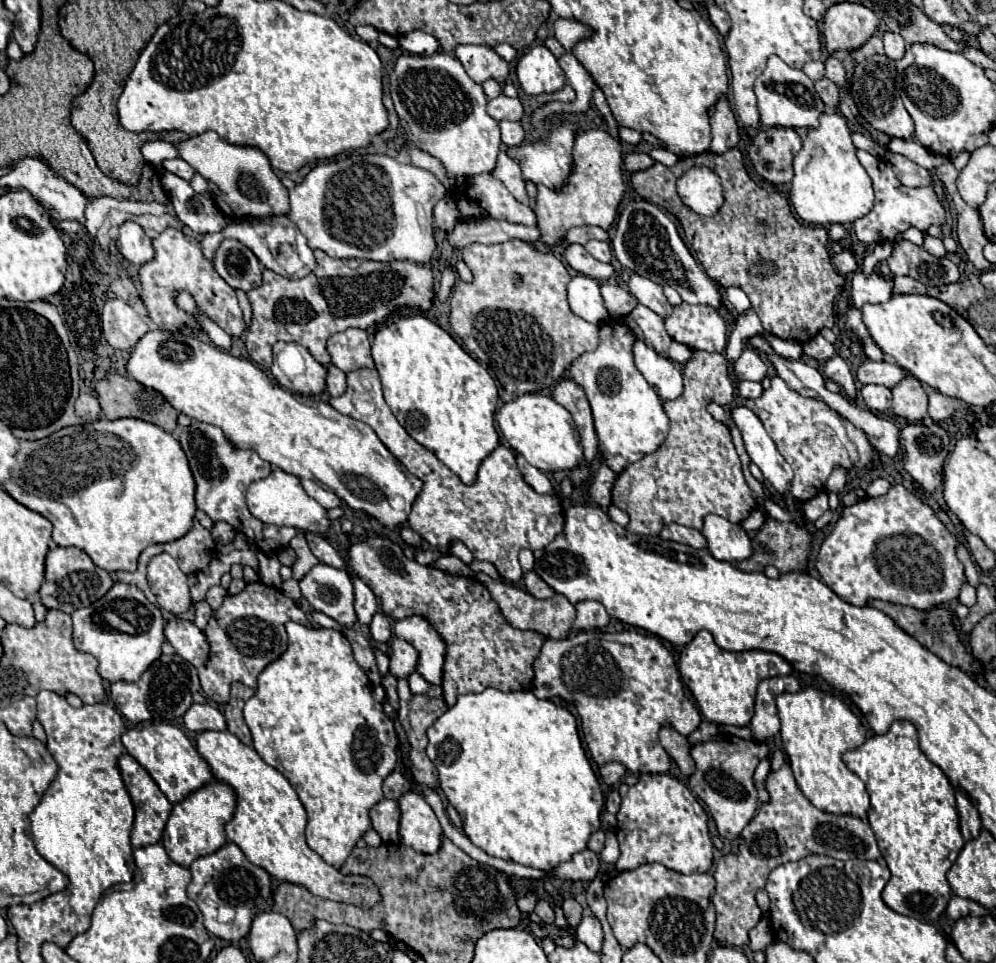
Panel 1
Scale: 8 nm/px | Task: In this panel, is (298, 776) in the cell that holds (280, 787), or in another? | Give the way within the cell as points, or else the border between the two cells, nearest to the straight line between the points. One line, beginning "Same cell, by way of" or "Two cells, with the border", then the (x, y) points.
Two cells, with the border (252, 746), (267, 762), (267, 765), (275, 767), (277, 771), (285, 775), (293, 789), (297, 792), (306, 811), (305, 835), (307, 845), (321, 856)

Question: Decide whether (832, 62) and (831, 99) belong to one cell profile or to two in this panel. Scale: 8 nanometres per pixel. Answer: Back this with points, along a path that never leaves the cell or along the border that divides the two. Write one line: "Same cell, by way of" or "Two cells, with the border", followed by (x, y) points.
Two cells, with the border (826, 76), (827, 79), (833, 81), (833, 83), (835, 83), (835, 85), (837, 85), (837, 87), (840, 87), (842, 90)

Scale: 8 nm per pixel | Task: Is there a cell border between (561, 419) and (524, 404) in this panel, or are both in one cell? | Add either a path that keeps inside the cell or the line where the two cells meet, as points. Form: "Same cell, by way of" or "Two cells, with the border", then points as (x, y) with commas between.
Same cell, by way of (529, 408)

